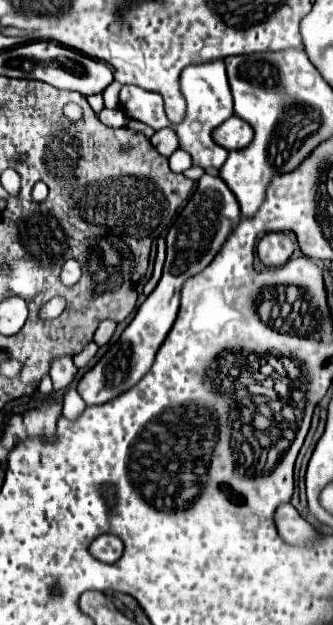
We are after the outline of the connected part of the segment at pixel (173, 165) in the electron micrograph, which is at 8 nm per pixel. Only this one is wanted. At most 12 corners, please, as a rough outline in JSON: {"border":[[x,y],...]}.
{"border":[[182,149],[168,157],[174,173],[192,167],[192,157]]}

